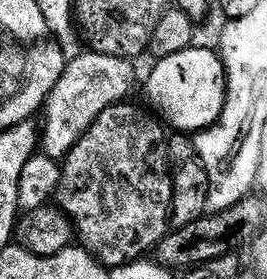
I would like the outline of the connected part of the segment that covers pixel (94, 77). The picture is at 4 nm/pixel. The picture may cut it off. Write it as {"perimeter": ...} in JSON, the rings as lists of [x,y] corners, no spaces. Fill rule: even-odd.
{"perimeter":[[[90,50],[70,61],[45,105],[47,121],[41,124],[41,152],[46,159],[62,161],[103,111],[130,97],[127,95],[135,84],[135,68],[129,61],[122,56],[106,56]]]}

